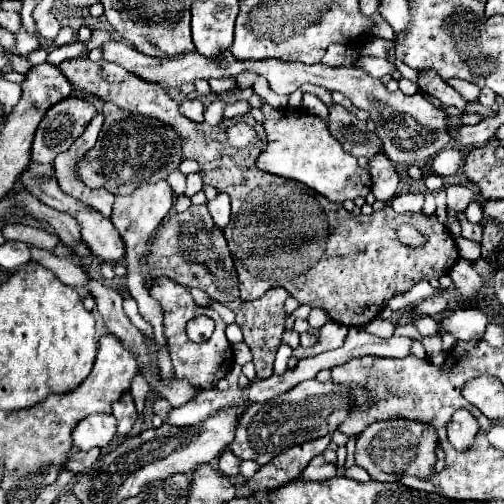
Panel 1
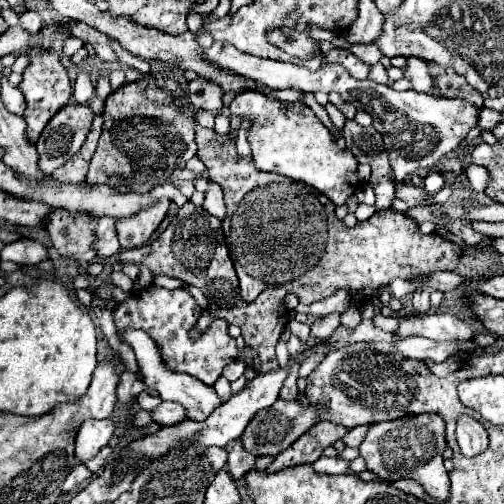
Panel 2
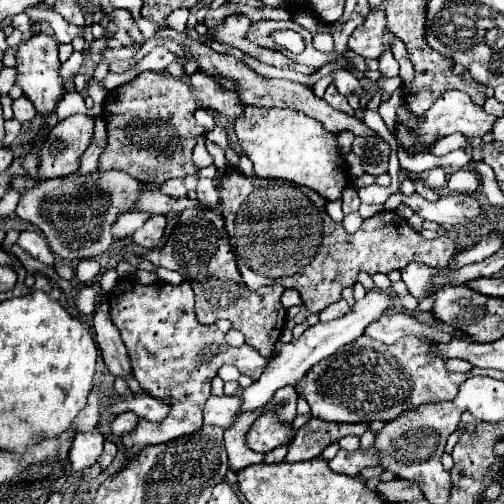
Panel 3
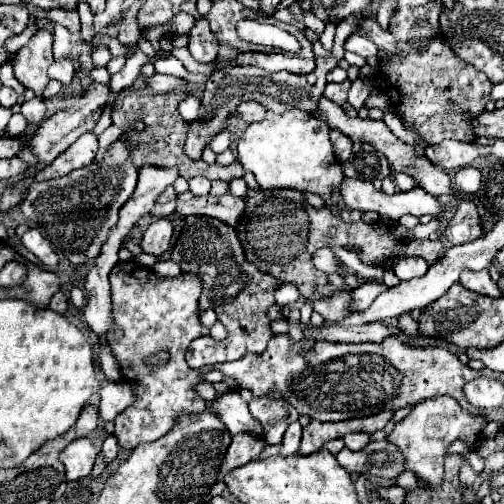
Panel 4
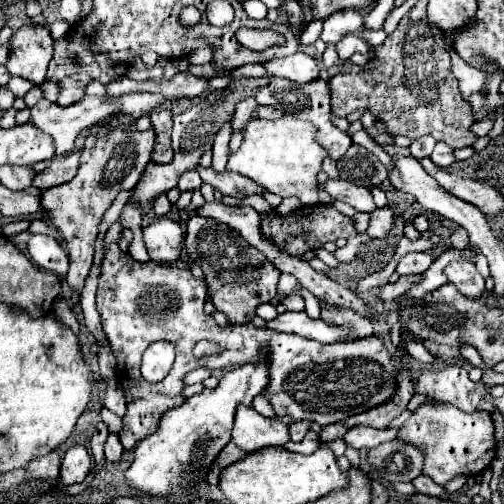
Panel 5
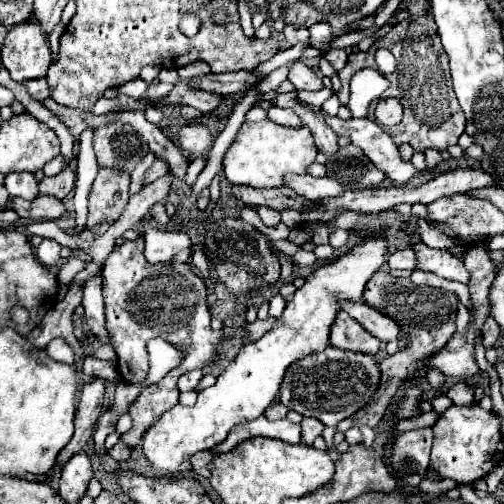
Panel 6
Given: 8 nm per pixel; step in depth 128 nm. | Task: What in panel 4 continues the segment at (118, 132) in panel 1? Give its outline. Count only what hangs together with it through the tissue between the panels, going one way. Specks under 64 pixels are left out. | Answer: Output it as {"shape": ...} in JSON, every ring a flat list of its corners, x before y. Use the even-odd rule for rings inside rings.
{"shape":[[140,74,136,78,136,82,128,88,124,88,112,108,112,122,120,128,124,128,126,132,120,136,120,140,128,142,132,152,130,152,130,160,132,164,136,164,136,168,140,170,142,166,156,166,156,168,178,168,180,176,184,178,194,178,194,176,204,176,208,180,226,180,230,182,234,176,242,176,242,164,234,162,230,166,218,166,218,164,206,164,202,160,188,160,186,152,184,152,184,144,186,144,186,136,188,136,188,128,190,124,184,122,180,118,178,112,178,104,188,98,188,90,180,90,180,92,168,92,168,94,150,94,148,88,144,88,146,84,146,76],[136,122,144,122,144,130,138,132,134,130]]}

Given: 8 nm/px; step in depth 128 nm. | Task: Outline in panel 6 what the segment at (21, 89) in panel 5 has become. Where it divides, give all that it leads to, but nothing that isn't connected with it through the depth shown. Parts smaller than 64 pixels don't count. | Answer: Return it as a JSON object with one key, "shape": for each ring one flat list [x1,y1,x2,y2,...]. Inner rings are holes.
{"shape":[[36,78,36,80,26,80,26,82,22,82,24,86,26,86,26,90,28,90,28,94,34,98,34,100,44,100,44,98,48,98,50,96,50,92,48,92,48,84,46,84,46,78]]}

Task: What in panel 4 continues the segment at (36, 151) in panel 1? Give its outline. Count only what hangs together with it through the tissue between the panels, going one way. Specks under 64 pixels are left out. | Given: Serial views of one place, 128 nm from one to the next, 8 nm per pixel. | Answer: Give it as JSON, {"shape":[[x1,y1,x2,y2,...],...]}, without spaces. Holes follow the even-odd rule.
{"shape":[[94,132,82,134,70,148,66,148,52,164,44,166,36,172,36,180,52,180,56,176,66,176,76,168,84,168,84,164,92,164,98,150,98,138]]}

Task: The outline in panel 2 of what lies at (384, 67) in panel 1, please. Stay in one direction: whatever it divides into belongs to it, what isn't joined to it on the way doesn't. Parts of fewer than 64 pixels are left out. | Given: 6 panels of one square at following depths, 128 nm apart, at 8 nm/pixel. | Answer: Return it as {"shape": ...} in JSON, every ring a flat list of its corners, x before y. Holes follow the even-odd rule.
{"shape":[[334,50,334,52,330,52,328,56,324,56,324,62,338,62,338,64,342,64,354,78,368,78,368,74,370,74,370,64,366,64,366,62,362,62,362,60,358,60,352,52,348,52,348,50]]}

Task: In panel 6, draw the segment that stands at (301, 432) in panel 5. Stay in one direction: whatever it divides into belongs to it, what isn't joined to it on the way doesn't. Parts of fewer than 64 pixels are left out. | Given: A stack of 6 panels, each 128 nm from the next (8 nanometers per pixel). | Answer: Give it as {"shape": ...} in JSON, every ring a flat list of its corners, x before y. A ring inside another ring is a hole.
{"shape":[[304,418,300,426,302,426,302,444,308,444,308,446,324,430,324,424,320,424,320,420,316,420,316,418]]}

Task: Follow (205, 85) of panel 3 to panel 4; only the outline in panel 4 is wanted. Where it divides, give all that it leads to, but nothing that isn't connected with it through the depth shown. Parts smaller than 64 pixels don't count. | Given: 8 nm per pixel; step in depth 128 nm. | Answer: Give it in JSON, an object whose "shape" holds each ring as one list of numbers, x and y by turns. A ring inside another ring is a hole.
{"shape":[[240,102,238,108,234,110,234,116,244,120,246,124,264,120,264,114,266,114,266,108,262,104,258,104,258,102]]}

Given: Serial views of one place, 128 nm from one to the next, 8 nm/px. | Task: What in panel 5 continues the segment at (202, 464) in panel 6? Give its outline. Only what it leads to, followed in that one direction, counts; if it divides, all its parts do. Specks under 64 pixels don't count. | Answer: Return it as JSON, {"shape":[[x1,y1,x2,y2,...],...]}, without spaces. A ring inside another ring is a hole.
{"shape":[[230,442,222,452,220,452,220,456,216,458,216,462,214,462,214,466,210,468,210,472,208,472,208,484,212,484,212,486,216,486,218,484,218,474,226,468,226,466,230,466,230,464,234,464,234,462,238,462,238,460,244,460,244,450,242,448,238,448,234,442]]}

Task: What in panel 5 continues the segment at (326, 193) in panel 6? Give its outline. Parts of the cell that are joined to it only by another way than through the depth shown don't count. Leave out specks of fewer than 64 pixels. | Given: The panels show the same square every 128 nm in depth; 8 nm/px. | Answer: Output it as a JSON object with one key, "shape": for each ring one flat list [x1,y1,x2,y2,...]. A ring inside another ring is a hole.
{"shape":[[338,178,338,180,328,180,326,190,332,196,332,200,340,200,356,208,358,212,372,212,376,208,370,188,364,188,360,184,352,184,348,180]]}

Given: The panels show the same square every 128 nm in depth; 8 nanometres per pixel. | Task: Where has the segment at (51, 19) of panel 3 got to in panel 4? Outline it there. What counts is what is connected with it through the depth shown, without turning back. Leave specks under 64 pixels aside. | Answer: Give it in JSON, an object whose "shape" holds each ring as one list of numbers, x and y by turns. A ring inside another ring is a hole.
{"shape":[[54,22,54,56,56,58,76,58,80,60,80,68,84,72,92,70,92,60,90,60,90,52,92,52,92,44,84,42,82,36,78,34,70,34,68,28,64,28,62,24]]}

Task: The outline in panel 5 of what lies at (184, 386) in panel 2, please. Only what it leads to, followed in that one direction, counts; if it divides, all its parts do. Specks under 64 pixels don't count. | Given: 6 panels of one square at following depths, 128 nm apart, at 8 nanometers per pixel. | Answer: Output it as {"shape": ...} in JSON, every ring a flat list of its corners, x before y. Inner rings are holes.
{"shape":[[252,406,236,408,236,420,232,430,232,440,240,444,246,452,256,452,266,446,282,446,288,438,288,426,278,418,266,418,258,414]]}

